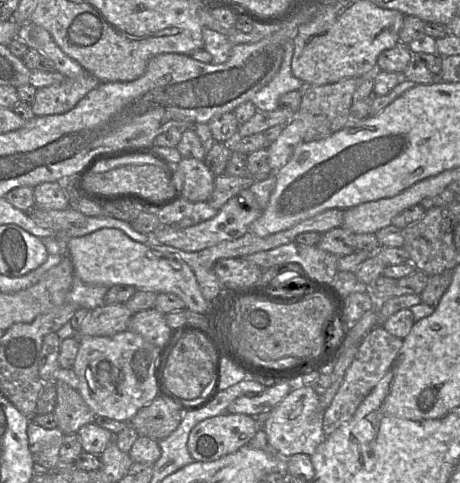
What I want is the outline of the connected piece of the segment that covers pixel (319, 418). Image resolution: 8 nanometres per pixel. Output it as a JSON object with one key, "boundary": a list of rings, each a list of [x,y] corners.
{"boundary":[[[311,386],[292,389],[289,394],[271,411],[262,428],[272,446],[282,458],[295,454],[312,455],[316,448],[325,440],[323,431],[323,415],[320,395]]]}

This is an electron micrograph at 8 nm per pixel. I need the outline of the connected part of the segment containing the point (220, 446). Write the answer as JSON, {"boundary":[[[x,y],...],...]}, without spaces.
{"boundary":[[[224,413],[198,423],[190,431],[187,448],[194,461],[212,462],[248,445],[257,431],[253,416]]]}

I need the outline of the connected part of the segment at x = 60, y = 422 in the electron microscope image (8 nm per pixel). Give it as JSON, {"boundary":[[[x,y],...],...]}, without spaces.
{"boundary":[[[55,381],[57,400],[54,415],[57,427],[64,435],[77,434],[79,429],[94,423],[96,415],[88,407],[77,389],[63,381]]]}

